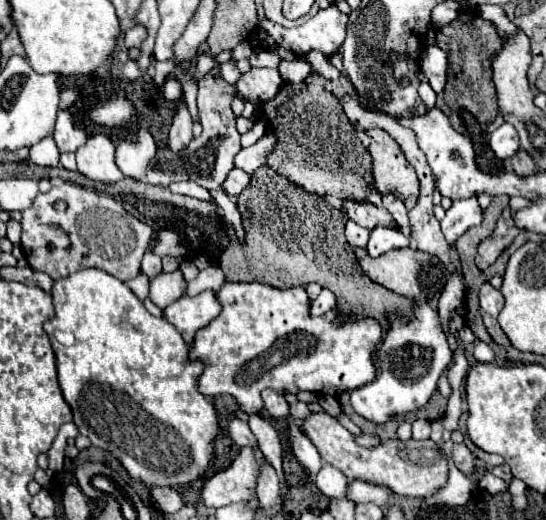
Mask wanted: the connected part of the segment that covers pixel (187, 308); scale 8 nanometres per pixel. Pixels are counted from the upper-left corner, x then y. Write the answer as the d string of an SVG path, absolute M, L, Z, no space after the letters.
M207 289L197 297L179 297L175 303L165 307L165 317L179 329L185 343L191 345L199 329L207 327L221 313L217 291Z

